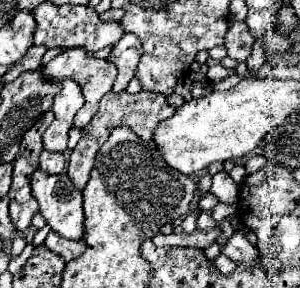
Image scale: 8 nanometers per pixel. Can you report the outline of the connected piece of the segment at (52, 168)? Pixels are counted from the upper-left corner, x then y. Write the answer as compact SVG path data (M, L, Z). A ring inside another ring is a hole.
M47 149L41 151L41 169L51 175L59 175L65 171L65 155L63 153L51 153Z

